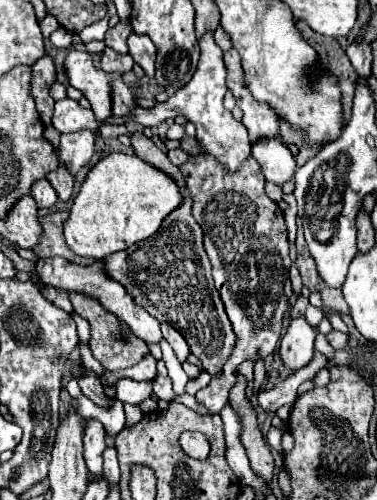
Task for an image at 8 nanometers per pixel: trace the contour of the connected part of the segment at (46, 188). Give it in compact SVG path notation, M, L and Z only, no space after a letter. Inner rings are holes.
M40 178L32 184L32 198L36 200L38 208L50 208L58 200L56 190L50 186L50 182L46 178Z

